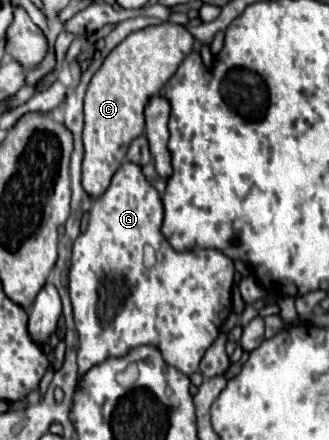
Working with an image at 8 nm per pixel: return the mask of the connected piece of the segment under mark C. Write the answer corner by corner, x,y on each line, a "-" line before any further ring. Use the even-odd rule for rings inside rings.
163,22
159,26
147,26
139,32
133,32
127,36
113,52
105,58
99,72
93,76
87,94
85,94
85,128
83,128
83,144
85,144
85,156
83,156
83,188
91,198
101,196
105,188
109,188
109,180
121,166
121,160
125,158
129,144
133,138
143,134
145,128
145,104
151,96
155,96
163,84
175,74
181,60
193,50
193,36
179,24

